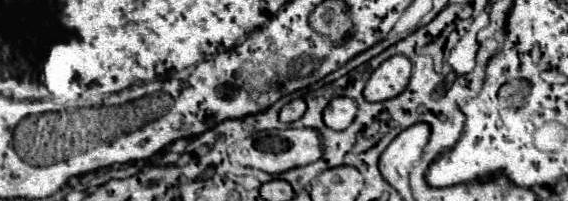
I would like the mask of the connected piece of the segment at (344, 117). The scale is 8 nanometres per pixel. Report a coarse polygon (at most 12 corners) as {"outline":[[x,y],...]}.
{"outline":[[334,98],[324,108],[324,122],[344,130],[356,116],[354,100]]}

